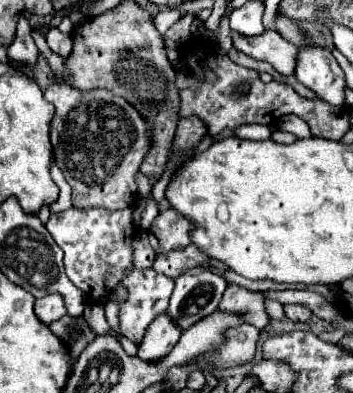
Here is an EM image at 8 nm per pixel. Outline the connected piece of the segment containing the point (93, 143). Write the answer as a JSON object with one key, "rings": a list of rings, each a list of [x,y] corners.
{"rings":[[[52,84],[44,98],[54,104],[56,112],[50,122],[50,140],[56,156],[56,164],[64,172],[68,184],[72,186],[72,206],[78,210],[90,208],[108,208],[108,210],[122,210],[134,206],[138,202],[138,186],[134,182],[134,174],[140,168],[146,150],[150,148],[150,132],[148,126],[142,122],[140,114],[118,96],[112,96],[106,90],[90,90],[80,92],[66,84]]]}

